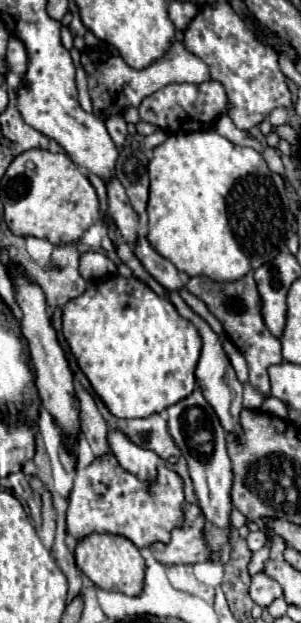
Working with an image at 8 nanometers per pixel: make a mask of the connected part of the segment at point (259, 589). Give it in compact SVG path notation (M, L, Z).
M258 572L252 576L252 584L250 584L250 596L258 606L270 606L274 598L282 596L282 588L280 584L276 584L276 580L272 580L266 572Z

